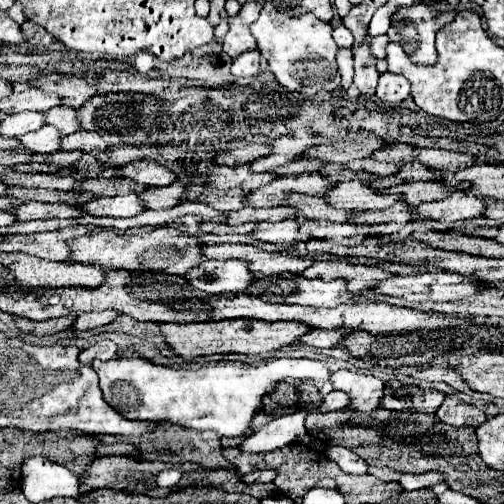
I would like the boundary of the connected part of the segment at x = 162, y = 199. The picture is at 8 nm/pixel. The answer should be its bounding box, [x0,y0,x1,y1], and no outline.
[138,181,186,209]

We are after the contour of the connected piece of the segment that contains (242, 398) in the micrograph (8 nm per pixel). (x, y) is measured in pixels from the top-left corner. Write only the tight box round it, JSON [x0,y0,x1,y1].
[92,359,288,437]

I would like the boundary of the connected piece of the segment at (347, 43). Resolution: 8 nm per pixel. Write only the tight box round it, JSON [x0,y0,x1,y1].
[334,25,354,47]

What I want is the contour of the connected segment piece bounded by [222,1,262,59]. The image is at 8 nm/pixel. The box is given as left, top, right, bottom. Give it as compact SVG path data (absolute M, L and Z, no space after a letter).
M250 1L246 5L242 5L240 13L236 17L228 17L230 23L230 31L224 37L224 53L228 53L232 59L240 57L246 51L258 49L256 39L250 33L250 25L258 19L262 3L260 1Z

